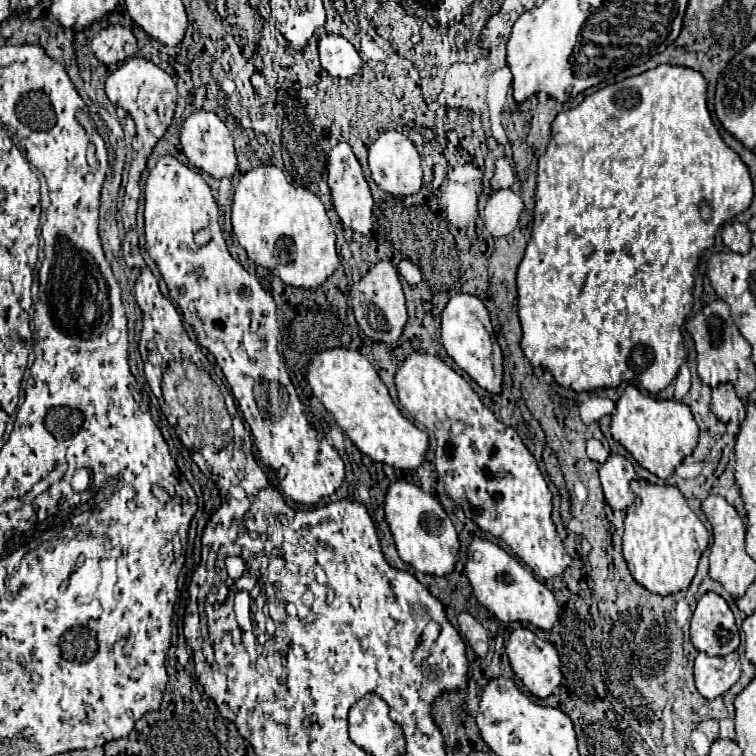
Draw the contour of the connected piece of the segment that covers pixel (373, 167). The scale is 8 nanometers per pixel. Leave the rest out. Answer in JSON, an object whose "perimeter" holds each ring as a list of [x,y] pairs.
{"perimeter":[[[395,130],[383,132],[369,146],[369,170],[371,170],[373,182],[381,190],[385,190],[393,196],[409,196],[409,194],[415,194],[421,188],[421,178],[423,178],[421,158],[419,158],[413,142],[401,132],[395,132]]]}

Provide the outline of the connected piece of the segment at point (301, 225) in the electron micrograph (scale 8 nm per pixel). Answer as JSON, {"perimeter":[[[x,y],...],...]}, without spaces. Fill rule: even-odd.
{"perimeter":[[[273,164],[257,166],[241,176],[233,196],[231,220],[233,234],[247,256],[281,276],[289,286],[317,288],[339,266],[335,232],[323,202],[307,188],[297,186],[289,174]]]}

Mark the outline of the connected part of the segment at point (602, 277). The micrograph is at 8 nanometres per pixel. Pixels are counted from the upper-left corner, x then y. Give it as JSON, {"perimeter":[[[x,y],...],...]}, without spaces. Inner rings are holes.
{"perimeter":[[[661,64],[639,76],[605,86],[603,90],[597,90],[591,96],[587,96],[579,106],[559,112],[551,124],[551,140],[549,140],[547,152],[539,158],[533,234],[517,270],[519,320],[523,326],[521,350],[533,368],[541,366],[543,370],[553,374],[559,386],[573,392],[617,388],[621,382],[637,380],[637,382],[629,382],[629,386],[625,388],[623,396],[617,402],[617,410],[611,418],[611,434],[643,468],[647,468],[651,474],[657,474],[659,478],[669,478],[675,472],[675,468],[693,452],[693,448],[697,446],[699,428],[691,416],[689,406],[675,400],[655,400],[639,392],[639,388],[647,390],[649,394],[657,394],[665,390],[671,384],[671,380],[677,376],[681,364],[687,358],[687,348],[683,344],[681,328],[693,308],[693,272],[695,272],[699,254],[713,246],[715,234],[725,222],[729,222],[731,218],[735,218],[737,214],[749,208],[751,198],[753,198],[753,186],[747,174],[747,166],[743,166],[741,158],[719,138],[719,132],[713,126],[711,114],[707,110],[705,78],[699,72],[687,70],[683,66]]]}

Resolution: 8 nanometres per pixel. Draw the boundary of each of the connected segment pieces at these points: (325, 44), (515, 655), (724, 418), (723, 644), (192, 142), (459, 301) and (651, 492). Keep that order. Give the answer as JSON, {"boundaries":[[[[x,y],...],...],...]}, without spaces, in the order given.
{"boundaries":[[[[321,34],[317,50],[319,50],[321,68],[329,76],[349,78],[355,72],[359,72],[359,68],[361,68],[361,58],[359,58],[357,50],[343,36]]],[[[519,626],[511,632],[507,644],[505,644],[505,652],[511,660],[511,668],[513,672],[523,680],[523,684],[527,686],[529,692],[533,692],[539,698],[547,698],[559,684],[561,684],[561,660],[559,654],[555,650],[555,646],[547,640],[541,640],[537,634],[533,634],[531,630]]],[[[721,384],[713,390],[713,400],[711,400],[711,410],[721,422],[737,422],[741,424],[745,418],[745,406],[737,398],[735,388],[731,384]]],[[[707,592],[697,600],[691,618],[691,642],[699,652],[709,656],[727,656],[739,646],[739,630],[727,602]]],[[[207,110],[193,112],[181,130],[181,146],[187,156],[187,160],[195,166],[211,174],[213,178],[225,178],[233,176],[237,170],[237,158],[235,158],[235,148],[233,148],[233,138],[225,126],[225,122],[215,114]]],[[[455,294],[441,312],[441,342],[455,364],[465,370],[483,390],[499,394],[503,382],[503,356],[493,352],[493,326],[485,304],[471,294]]],[[[631,482],[635,502],[625,516],[623,558],[637,584],[653,594],[669,596],[685,590],[697,570],[699,558],[709,544],[709,532],[703,522],[691,512],[683,494],[673,486],[641,486]]]]}

